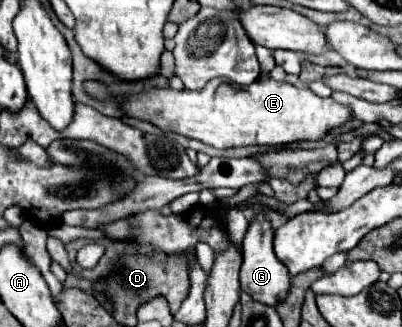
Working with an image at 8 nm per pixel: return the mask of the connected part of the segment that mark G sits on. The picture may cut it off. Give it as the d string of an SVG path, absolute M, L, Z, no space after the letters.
M257 216L253 220L253 224L249 226L245 240L243 240L243 264L241 264L241 290L247 292L253 300L261 302L261 304L269 304L269 306L277 306L283 302L285 294L289 292L291 286L291 276L289 270L285 270L285 266L275 258L273 252L273 230L271 224L267 222L265 216Z

